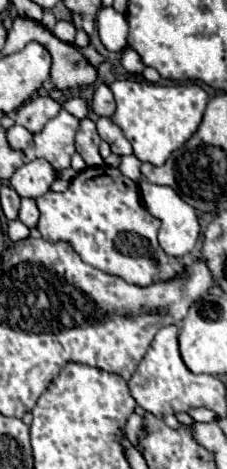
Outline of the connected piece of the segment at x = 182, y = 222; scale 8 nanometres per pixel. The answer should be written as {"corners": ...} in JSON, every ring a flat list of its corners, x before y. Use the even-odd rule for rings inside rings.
{"corners":[[141,181,139,189,141,189,143,201,145,201,145,207,149,209,149,213,153,213,153,217,161,219,161,229,159,229,161,249,171,257,183,257,183,255,191,253,199,239,199,231,201,231,195,209,191,205,185,205,185,201,181,201,181,197,177,197,177,193,165,185,153,185,149,181]]}

